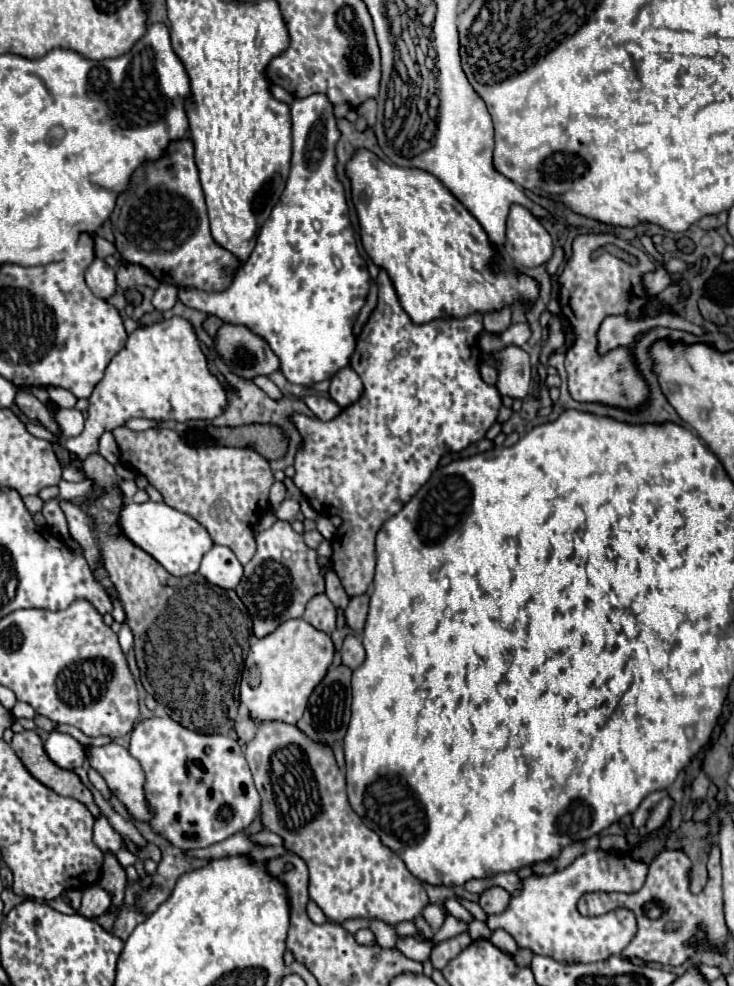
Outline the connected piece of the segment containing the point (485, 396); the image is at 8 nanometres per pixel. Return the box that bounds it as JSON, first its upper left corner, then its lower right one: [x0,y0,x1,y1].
[293,270,501,596]

